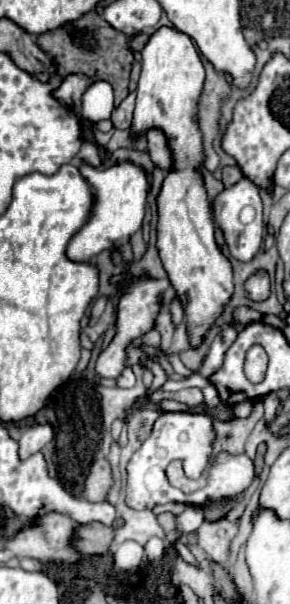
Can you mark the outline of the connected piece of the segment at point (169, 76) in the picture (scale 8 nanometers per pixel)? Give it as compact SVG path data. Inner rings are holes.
M161 27L141 51L143 69L137 85L137 105L131 135L145 135L149 129L161 129L171 149L173 165L165 173L157 195L157 249L171 285L185 309L187 337L193 349L199 349L225 305L233 295L233 265L217 247L213 203L203 183L203 133L199 129L199 99L203 93L205 69L193 41L169 27Z

